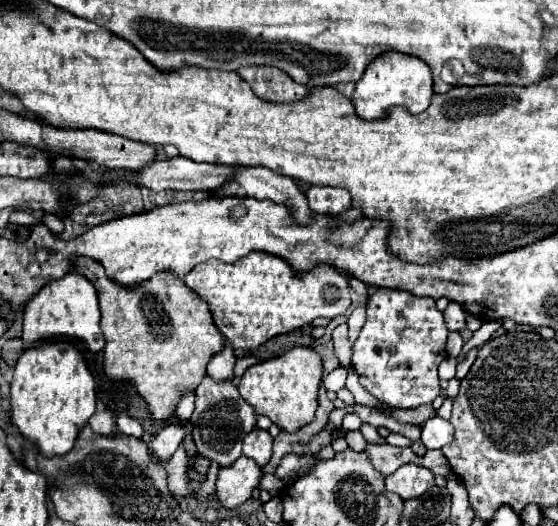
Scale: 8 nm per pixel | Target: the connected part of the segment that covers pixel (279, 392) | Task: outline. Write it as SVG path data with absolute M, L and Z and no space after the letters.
M296 346L282 356L270 358L250 366L240 378L238 390L242 398L256 410L256 414L268 416L282 430L298 430L300 426L312 422L316 412L316 392L322 380L322 360L314 348Z

